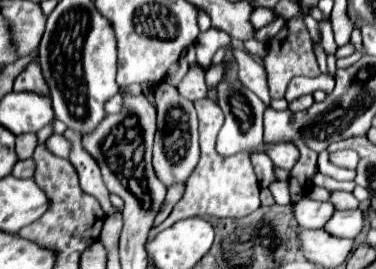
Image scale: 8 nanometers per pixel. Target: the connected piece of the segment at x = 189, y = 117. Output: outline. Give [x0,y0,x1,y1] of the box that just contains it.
[154,82,198,186]

